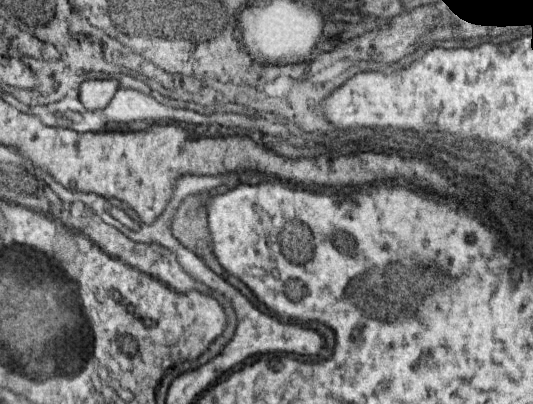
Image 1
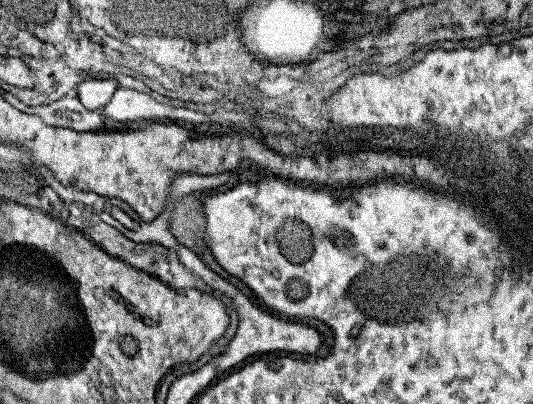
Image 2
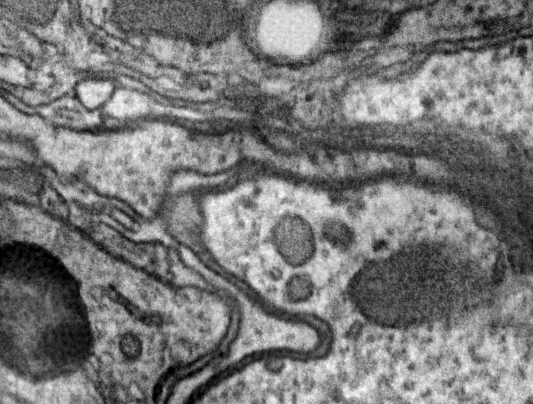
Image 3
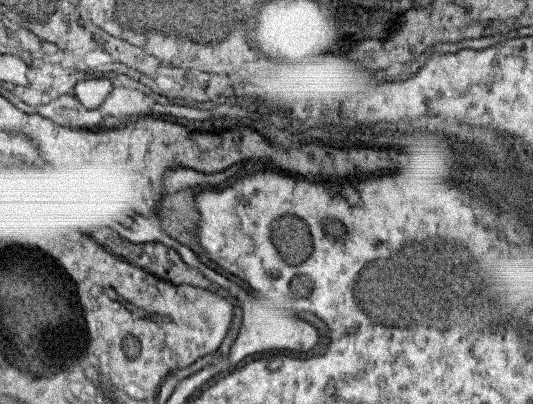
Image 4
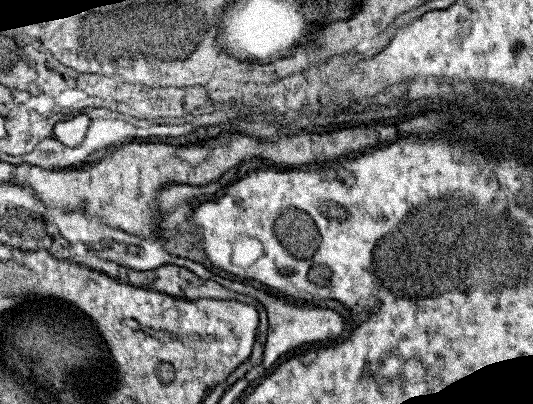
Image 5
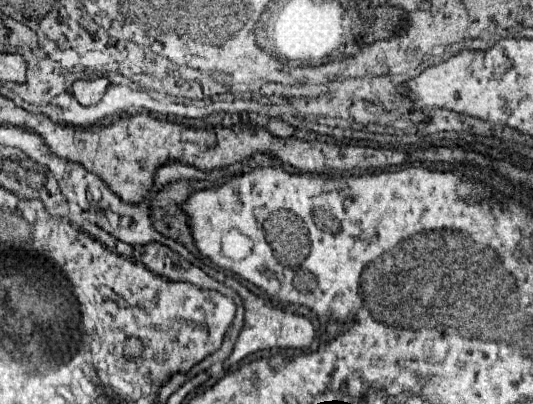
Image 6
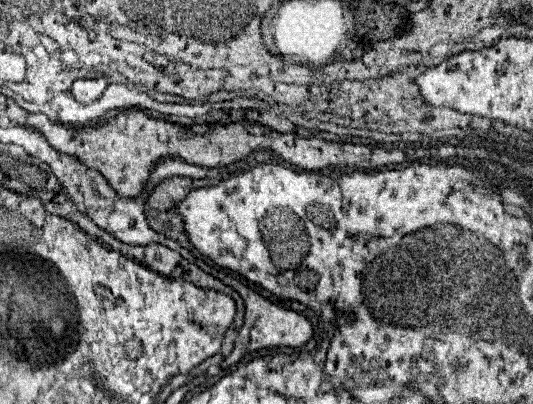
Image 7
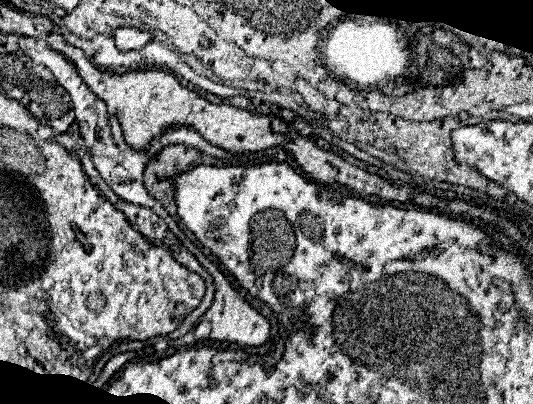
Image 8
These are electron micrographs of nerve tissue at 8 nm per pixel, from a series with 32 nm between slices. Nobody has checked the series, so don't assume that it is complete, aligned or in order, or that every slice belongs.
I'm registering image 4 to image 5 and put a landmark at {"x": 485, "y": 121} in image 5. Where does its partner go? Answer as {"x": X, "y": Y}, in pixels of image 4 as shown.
{"x": 497, "y": 168}

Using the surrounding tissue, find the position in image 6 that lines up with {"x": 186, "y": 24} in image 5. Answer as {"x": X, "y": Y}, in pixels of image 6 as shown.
{"x": 225, "y": 11}

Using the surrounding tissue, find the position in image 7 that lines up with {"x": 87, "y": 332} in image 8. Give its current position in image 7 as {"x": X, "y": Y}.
{"x": 136, "y": 381}

